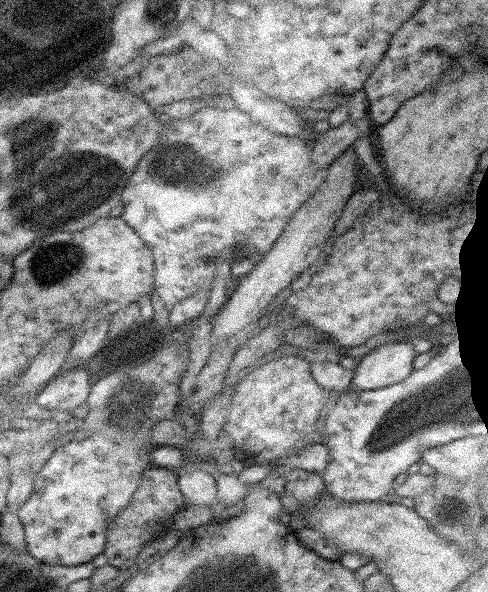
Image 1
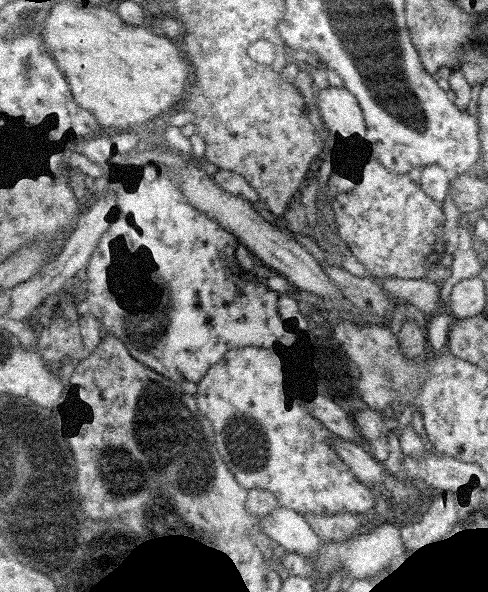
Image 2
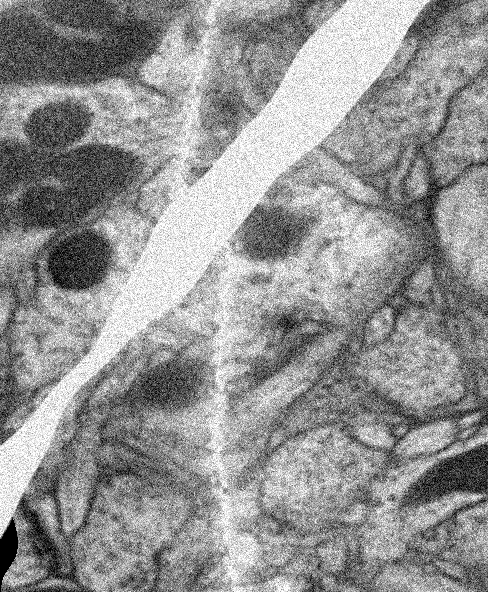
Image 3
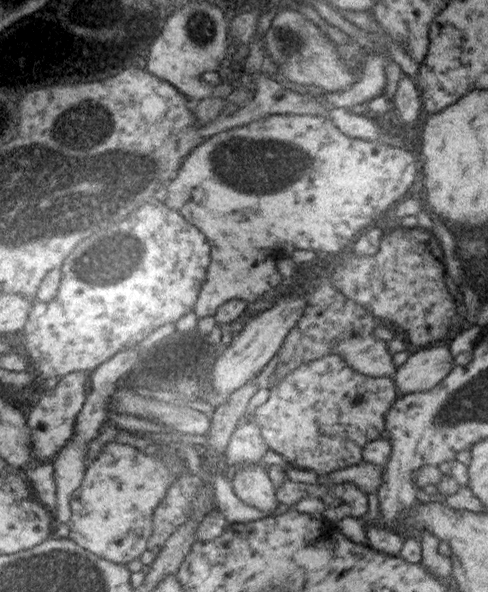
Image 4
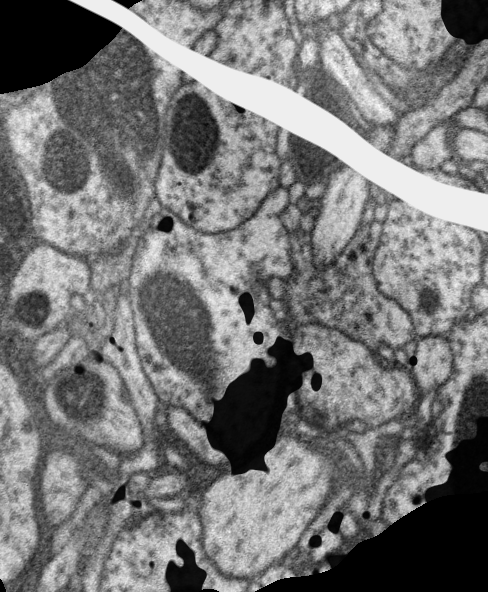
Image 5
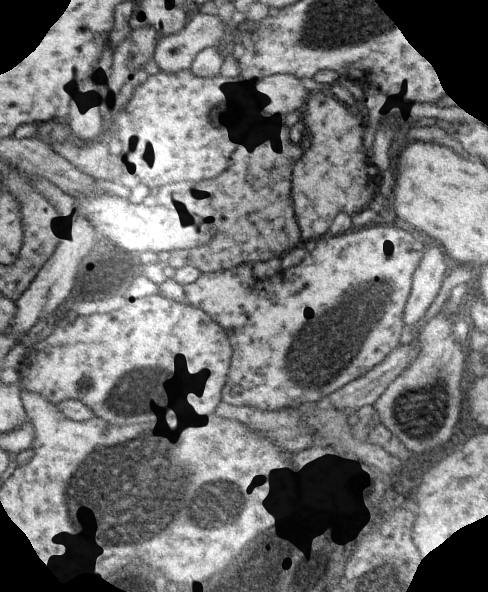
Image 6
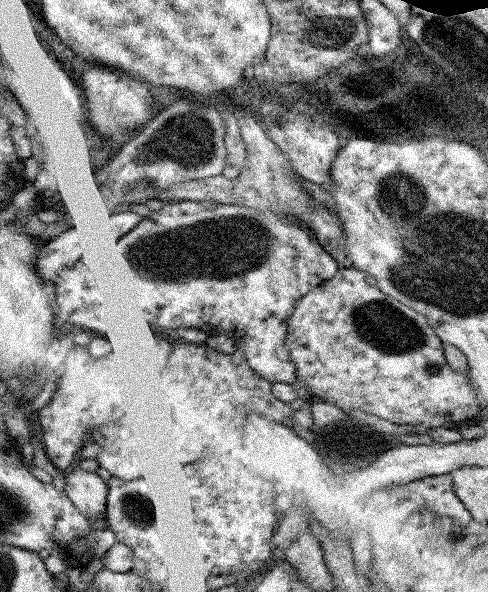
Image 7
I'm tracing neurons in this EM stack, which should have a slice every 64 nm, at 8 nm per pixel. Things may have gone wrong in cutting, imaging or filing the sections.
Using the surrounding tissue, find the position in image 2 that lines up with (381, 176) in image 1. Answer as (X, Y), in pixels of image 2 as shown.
(151, 124)

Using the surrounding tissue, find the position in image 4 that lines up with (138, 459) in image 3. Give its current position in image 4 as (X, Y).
(137, 424)

